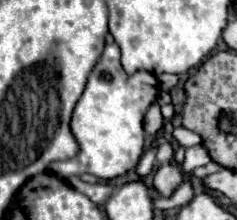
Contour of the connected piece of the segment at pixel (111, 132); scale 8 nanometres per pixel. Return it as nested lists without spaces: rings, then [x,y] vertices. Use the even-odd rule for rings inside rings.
[[[108,44],[72,112],[70,130],[78,144],[78,154],[70,160],[52,162],[48,170],[60,178],[80,176],[88,172],[100,180],[112,180],[136,168],[144,152],[142,120],[148,106],[158,98],[158,92],[160,84],[154,74],[140,70],[128,76],[120,64],[120,48],[116,44]]]

